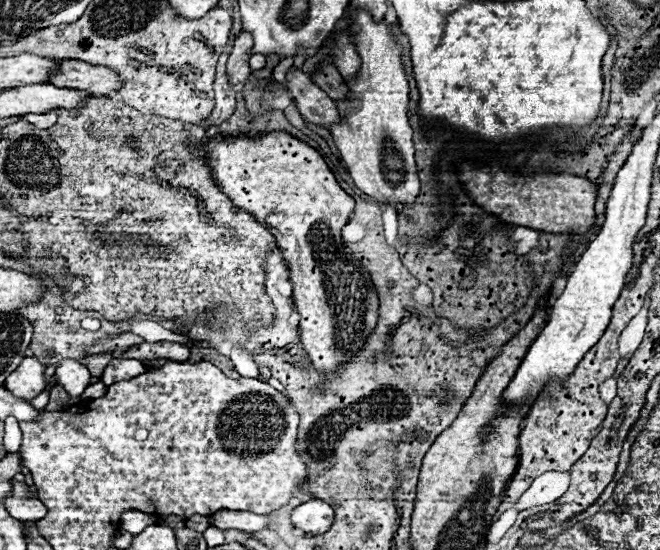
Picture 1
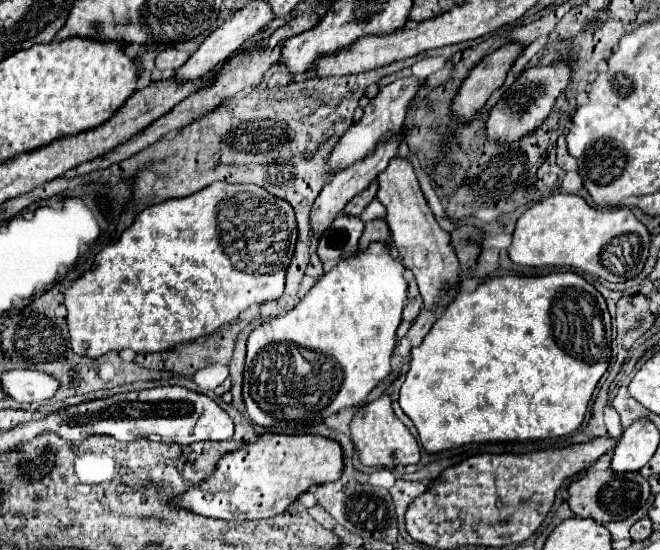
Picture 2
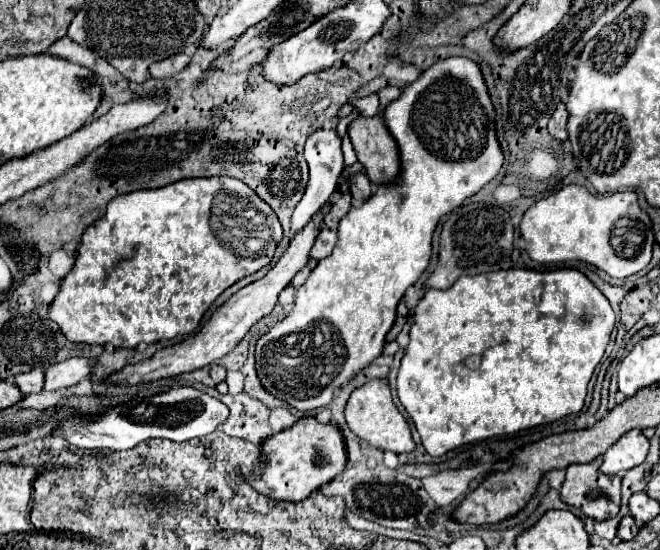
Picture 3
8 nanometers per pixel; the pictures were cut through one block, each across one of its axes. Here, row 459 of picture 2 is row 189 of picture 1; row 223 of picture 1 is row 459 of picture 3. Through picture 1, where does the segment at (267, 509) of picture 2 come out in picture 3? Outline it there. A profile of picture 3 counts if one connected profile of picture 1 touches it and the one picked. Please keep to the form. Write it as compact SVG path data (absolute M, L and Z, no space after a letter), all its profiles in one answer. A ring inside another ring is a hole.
M302 418L294 426L270 436L262 444L262 472L250 476L248 482L260 494L278 502L300 502L322 484L330 482L346 466L348 454L342 434L332 424L320 424L316 418Z

